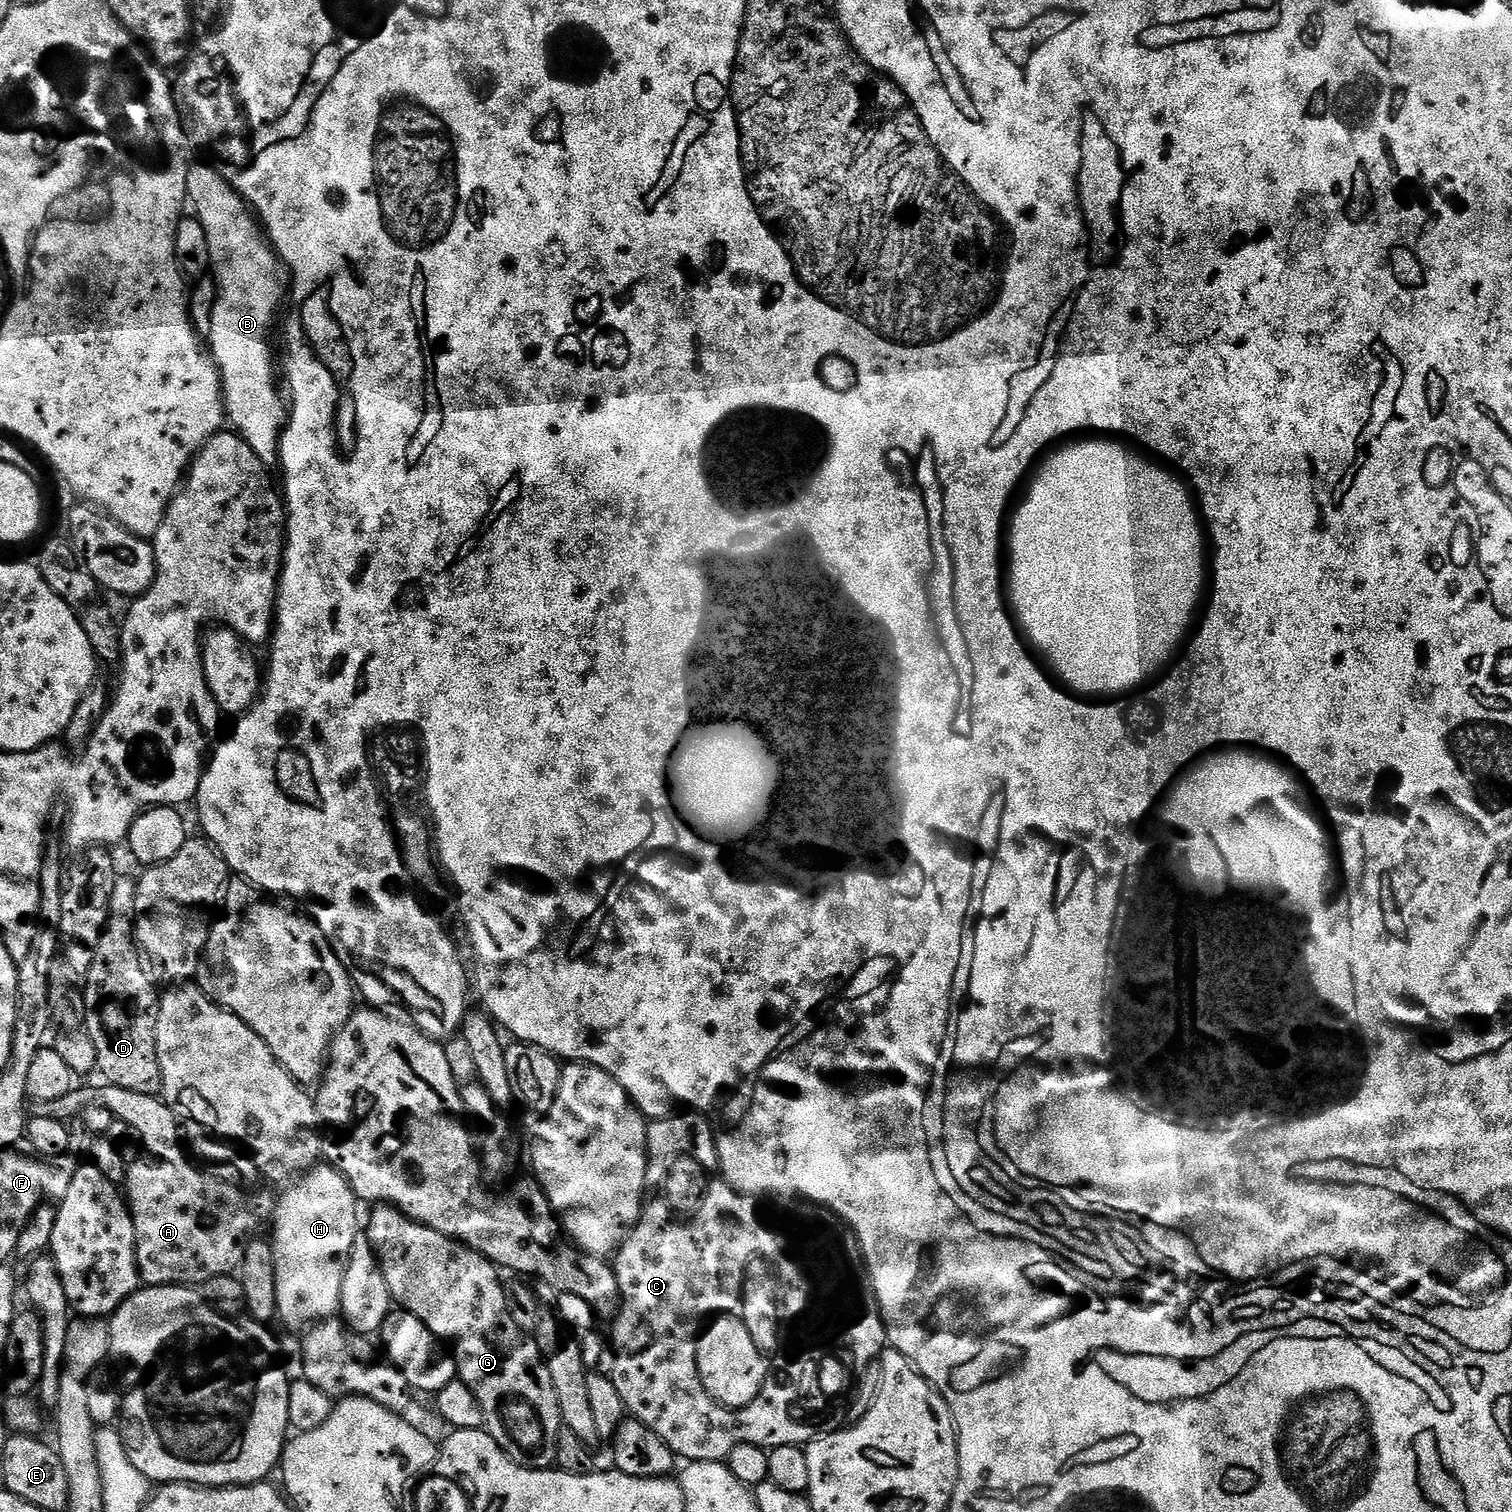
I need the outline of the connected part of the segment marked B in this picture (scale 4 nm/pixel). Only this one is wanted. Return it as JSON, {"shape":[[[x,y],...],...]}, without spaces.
{"shape":[[[207,162],[189,163],[186,174],[187,203],[196,220],[202,222],[206,238],[210,245],[212,259],[211,275],[216,281],[218,298],[214,302],[214,315],[211,318],[210,334],[206,337],[209,353],[214,360],[223,386],[225,417],[229,425],[262,459],[264,465],[274,468],[279,465],[280,433],[288,421],[288,408],[279,392],[274,389],[278,366],[274,364],[272,332],[276,324],[276,315],[280,312],[280,303],[286,300],[286,272],[280,263],[276,249],[272,247],[264,234],[260,221],[253,209],[232,189],[211,164]]]}

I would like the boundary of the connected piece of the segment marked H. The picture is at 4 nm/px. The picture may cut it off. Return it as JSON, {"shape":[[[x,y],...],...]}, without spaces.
{"shape":[[[317,1166],[309,1169],[303,1176],[299,1177],[295,1182],[289,1183],[285,1188],[288,1189],[286,1189],[284,1193],[279,1193],[276,1202],[276,1214],[273,1216],[270,1225],[270,1231],[272,1231],[270,1243],[274,1250],[274,1278],[278,1286],[278,1310],[276,1311],[276,1315],[279,1323],[284,1323],[288,1328],[301,1328],[301,1330],[307,1330],[311,1328],[313,1324],[318,1324],[322,1320],[331,1320],[339,1313],[340,1299],[342,1298],[342,1278],[344,1277],[344,1271],[348,1265],[348,1259],[350,1258],[352,1247],[358,1235],[358,1229],[356,1229],[356,1227],[358,1227],[359,1224],[361,1227],[362,1224],[362,1216],[360,1220],[359,1214],[356,1213],[358,1201],[354,1194],[354,1190],[348,1185],[348,1179],[346,1179],[338,1169],[331,1166]]]}

